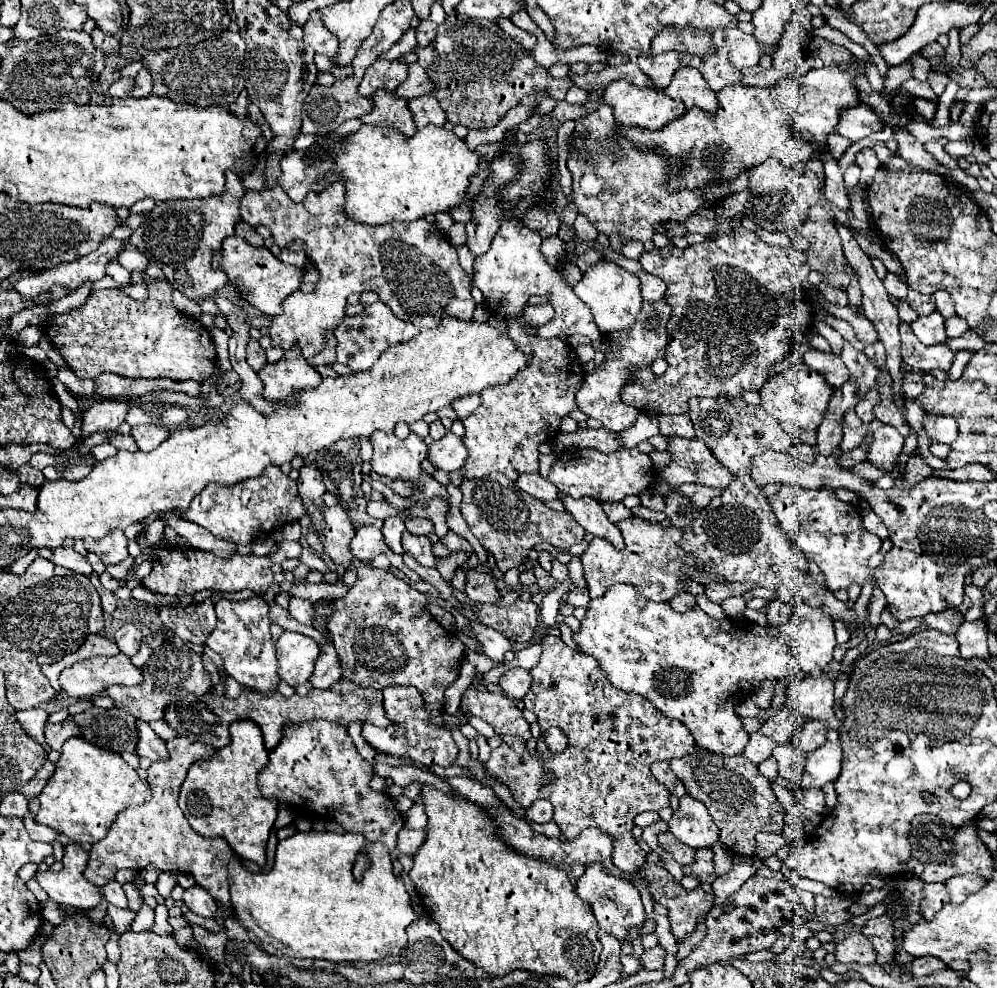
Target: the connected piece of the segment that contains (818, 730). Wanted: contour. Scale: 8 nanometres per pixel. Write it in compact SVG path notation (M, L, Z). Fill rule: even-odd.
M803 722L801 728L795 730L791 744L795 748L801 748L807 754L807 752L813 752L817 746L821 746L825 742L825 734L827 734L827 728L821 728L821 724Z

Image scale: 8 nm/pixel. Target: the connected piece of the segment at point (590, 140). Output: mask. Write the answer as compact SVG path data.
M601 104L597 112L577 120L575 124L575 132L585 138L589 148L589 160L577 154L571 154L567 160L567 168L573 176L573 204L579 214L583 214L601 234L609 238L615 252L621 252L621 246L629 240L651 240L657 222L687 220L703 206L701 196L713 188L705 186L701 190L669 192L665 184L665 172L673 170L669 160L651 150L637 150L629 146L619 134L619 126L609 104Z

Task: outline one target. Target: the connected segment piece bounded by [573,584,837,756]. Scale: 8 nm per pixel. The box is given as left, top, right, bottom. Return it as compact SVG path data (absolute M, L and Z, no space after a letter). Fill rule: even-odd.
M615 584L605 596L589 602L587 618L581 622L579 632L573 634L575 644L587 656L599 662L603 676L619 690L637 692L647 698L661 714L683 722L695 742L709 752L733 756L743 754L749 734L741 726L735 704L751 694L763 680L779 680L794 675L799 679L818 678L825 666L833 660L835 628L833 620L823 618L821 610L795 604L793 616L781 626L759 626L745 618L715 620L699 606L687 612L677 612L669 602L645 600L631 584Z

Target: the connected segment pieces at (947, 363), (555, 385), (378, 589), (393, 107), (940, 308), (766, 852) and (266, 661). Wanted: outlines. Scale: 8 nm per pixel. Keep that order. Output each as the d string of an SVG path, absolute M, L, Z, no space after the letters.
M899 324L901 332L901 358L907 366L913 370L927 372L931 368L939 368L947 372L955 360L955 352L945 344L935 344L935 346L923 346L911 332L909 324Z
M509 322L509 338L525 354L527 368L507 384L485 388L481 392L481 406L463 420L463 444L469 452L461 468L465 480L501 472L515 482L521 474L539 472L538 446L553 440L563 416L577 408L575 392L581 388L585 374L581 364L573 358L571 348L559 342L559 338L545 340L527 336L517 322Z
M355 560L357 582L343 596L333 600L333 614L327 628L339 656L341 676L363 686L381 690L387 686L415 686L431 716L439 716L445 704L445 690L457 680L465 648L455 634L443 630L423 610L425 596L405 580L387 570L377 570Z
M377 90L371 100L373 100L373 110L365 116L361 116L363 124L371 126L381 126L381 128L395 128L403 136L413 136L415 124L409 116L407 100L395 100L397 96L389 96L385 90Z
M939 290L939 292L931 294L931 298L933 298L935 306L937 306L937 312L939 312L943 318L955 316L955 312L953 312L953 300L951 300L951 296L949 296L945 290Z
M759 832L755 840L757 840L755 856L759 856L761 860L765 860L767 856L773 856L787 842L783 834L775 834L775 832Z
M257 596L243 602L219 600L215 604L215 612L217 626L205 644L223 658L225 672L239 684L247 684L259 692L277 688L280 679L277 676L276 647L270 634L269 604Z

